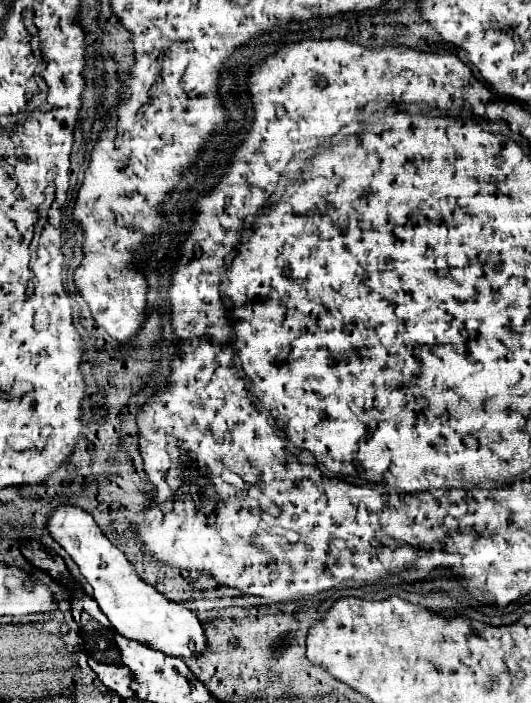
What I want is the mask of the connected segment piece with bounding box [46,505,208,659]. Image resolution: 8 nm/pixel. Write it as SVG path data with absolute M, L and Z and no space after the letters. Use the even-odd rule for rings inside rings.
M58 505L48 515L46 527L52 539L60 543L62 549L80 567L80 573L94 589L96 603L120 635L140 643L148 643L148 647L166 651L166 655L170 657L184 659L208 651L208 641L198 615L182 607L180 603L168 601L152 585L144 583L126 559L126 555L106 539L106 535L100 531L90 513L76 505ZM116 581L122 583L116 585Z

